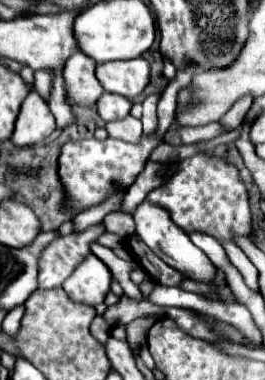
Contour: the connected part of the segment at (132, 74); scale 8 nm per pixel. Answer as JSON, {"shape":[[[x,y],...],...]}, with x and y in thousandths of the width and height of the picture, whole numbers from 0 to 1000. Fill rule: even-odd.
{"shape":[[[536,150],[491,161],[377,166],[362,176],[362,203],[408,245],[445,245],[506,261],[566,218],[566,171]]]}

